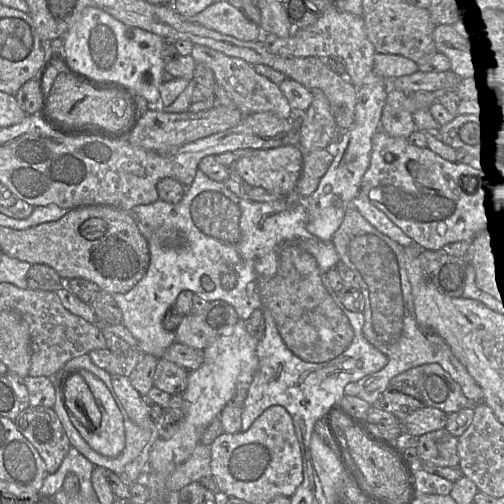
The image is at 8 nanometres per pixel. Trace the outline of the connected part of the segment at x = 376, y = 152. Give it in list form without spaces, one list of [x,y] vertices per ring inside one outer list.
[[[379,129],[372,137],[371,162],[361,181],[361,193],[379,210],[381,210],[397,227],[399,227],[414,243],[424,250],[439,250],[444,245],[463,240],[472,240],[475,236],[493,229],[495,201],[490,190],[479,181],[466,164],[451,163],[432,152],[428,148],[418,148],[409,143],[407,138],[394,137]]]

